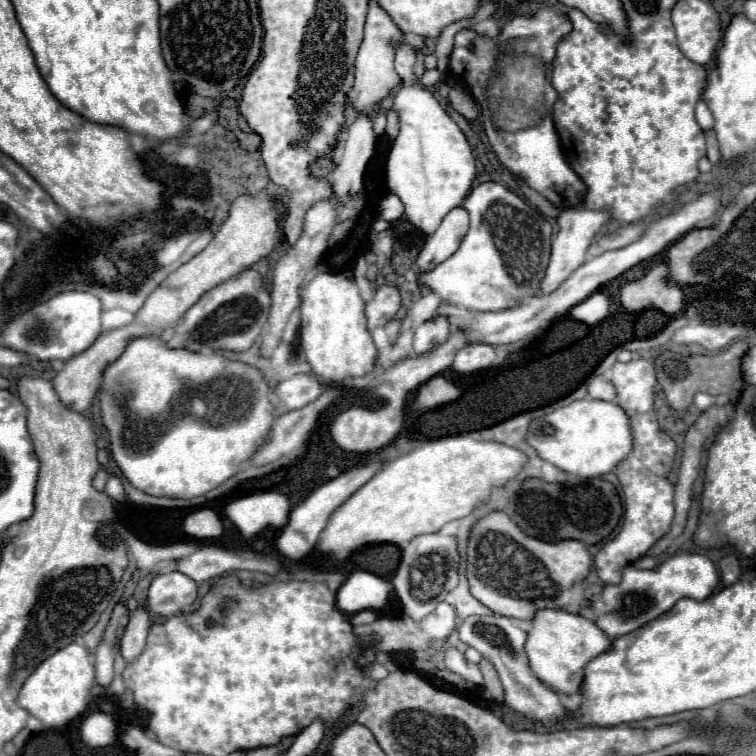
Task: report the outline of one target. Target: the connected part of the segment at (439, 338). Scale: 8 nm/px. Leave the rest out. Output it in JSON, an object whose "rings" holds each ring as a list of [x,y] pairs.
{"rings":[[[436,314],[434,318],[422,322],[414,332],[414,352],[424,354],[444,342],[450,334],[448,314]]]}

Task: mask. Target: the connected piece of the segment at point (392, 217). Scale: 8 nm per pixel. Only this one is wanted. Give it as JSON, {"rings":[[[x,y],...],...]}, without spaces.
{"rings":[[[388,194],[384,200],[380,200],[378,210],[380,210],[380,218],[390,222],[396,222],[404,216],[404,204],[396,194]]]}

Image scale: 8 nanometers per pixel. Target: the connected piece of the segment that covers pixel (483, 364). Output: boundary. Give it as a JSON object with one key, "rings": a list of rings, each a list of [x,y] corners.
{"rings":[[[468,344],[464,346],[464,350],[456,352],[454,364],[452,368],[460,374],[470,374],[470,372],[478,372],[484,368],[490,368],[496,360],[496,350],[490,344]]]}

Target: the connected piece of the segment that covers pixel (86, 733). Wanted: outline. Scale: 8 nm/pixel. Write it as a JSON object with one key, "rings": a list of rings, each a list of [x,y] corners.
{"rings":[[[96,712],[94,716],[86,716],[82,720],[80,736],[88,748],[106,748],[106,746],[114,744],[114,740],[116,740],[114,716],[104,714],[104,712]]]}

